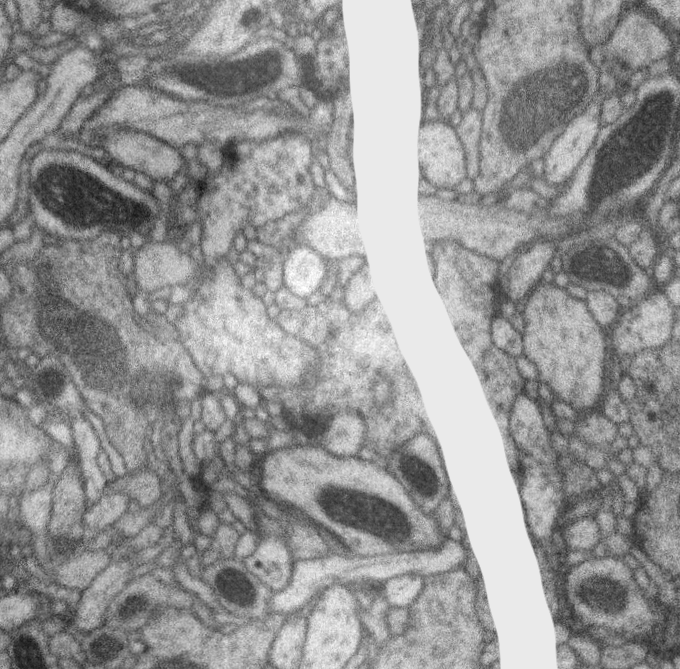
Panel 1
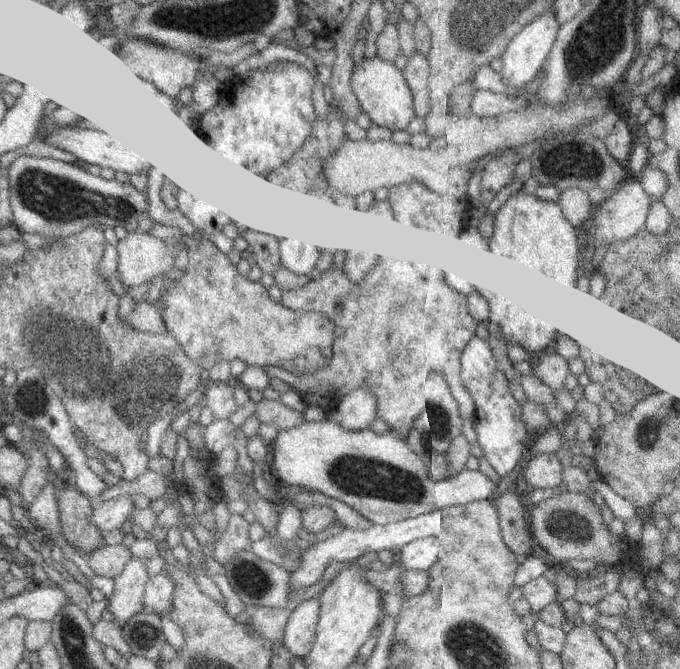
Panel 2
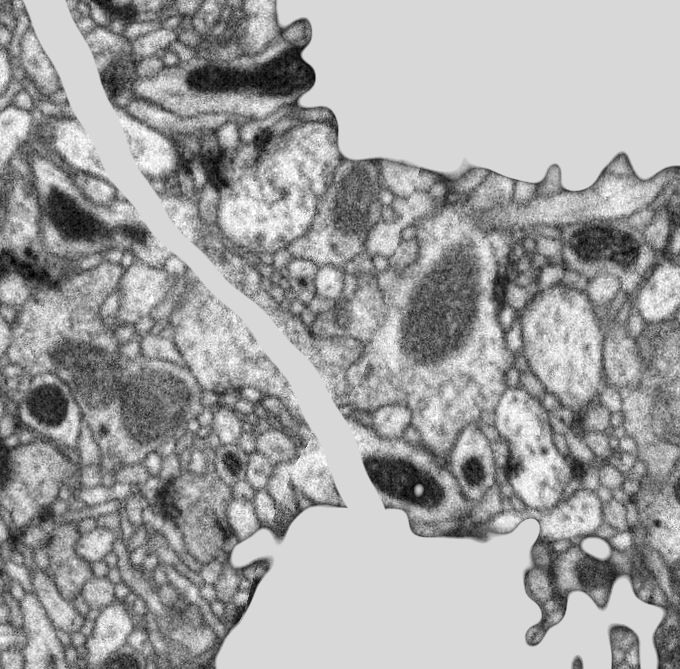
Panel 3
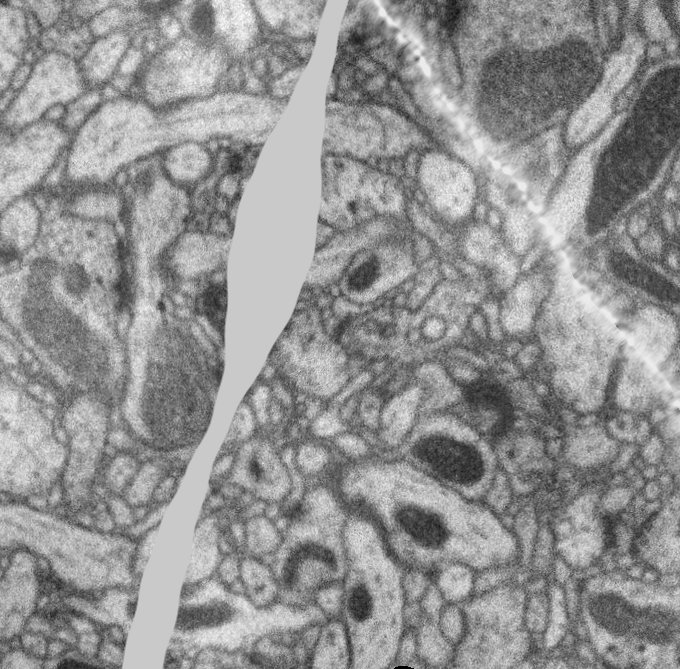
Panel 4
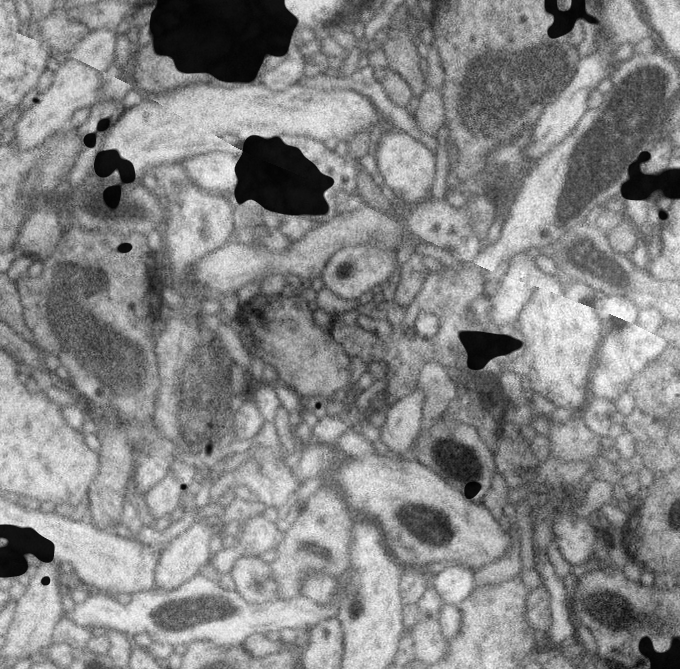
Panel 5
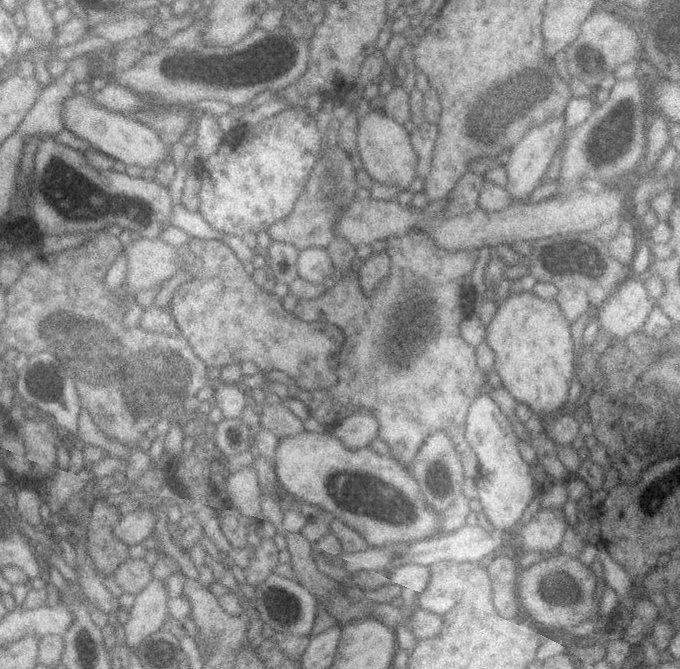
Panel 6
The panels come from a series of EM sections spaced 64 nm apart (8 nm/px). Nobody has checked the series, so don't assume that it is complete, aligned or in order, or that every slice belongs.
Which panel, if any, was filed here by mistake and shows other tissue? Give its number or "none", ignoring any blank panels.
none

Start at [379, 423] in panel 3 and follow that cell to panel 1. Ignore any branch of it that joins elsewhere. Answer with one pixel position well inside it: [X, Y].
[342, 436]

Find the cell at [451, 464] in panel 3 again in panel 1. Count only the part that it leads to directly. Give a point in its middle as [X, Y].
[418, 467]

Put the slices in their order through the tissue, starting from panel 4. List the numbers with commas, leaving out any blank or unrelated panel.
4, 5, 1, 2, 6, 3

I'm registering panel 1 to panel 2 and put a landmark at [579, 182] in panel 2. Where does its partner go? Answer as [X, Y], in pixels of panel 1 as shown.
[605, 287]

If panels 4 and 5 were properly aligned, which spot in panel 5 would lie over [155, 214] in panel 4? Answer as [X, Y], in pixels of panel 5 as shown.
[191, 222]

